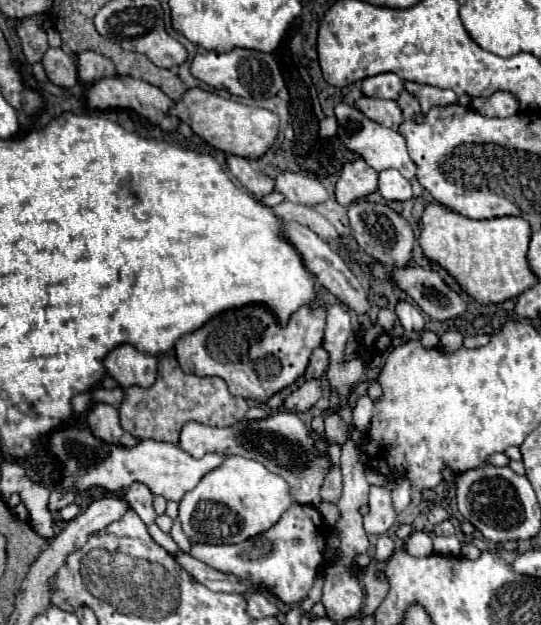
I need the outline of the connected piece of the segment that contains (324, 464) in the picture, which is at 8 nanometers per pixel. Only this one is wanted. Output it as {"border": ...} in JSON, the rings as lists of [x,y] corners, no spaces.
{"border":[[[276,412],[264,420],[244,420],[228,428],[210,428],[198,422],[186,422],[180,432],[178,446],[194,458],[202,458],[206,452],[238,454],[262,462],[270,472],[280,474],[290,484],[292,496],[298,504],[320,506],[320,486],[332,466],[330,456],[320,456],[314,450],[314,440],[308,428],[294,412]]]}

